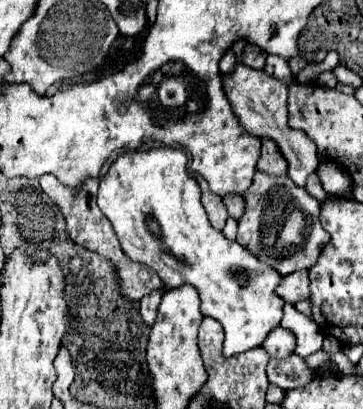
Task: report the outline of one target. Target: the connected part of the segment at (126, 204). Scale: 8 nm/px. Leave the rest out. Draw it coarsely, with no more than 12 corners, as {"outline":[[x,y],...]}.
{"outline":[[176,147],[120,153],[98,207],[132,261],[196,287],[224,357],[280,325],[282,277],[208,223]]}

